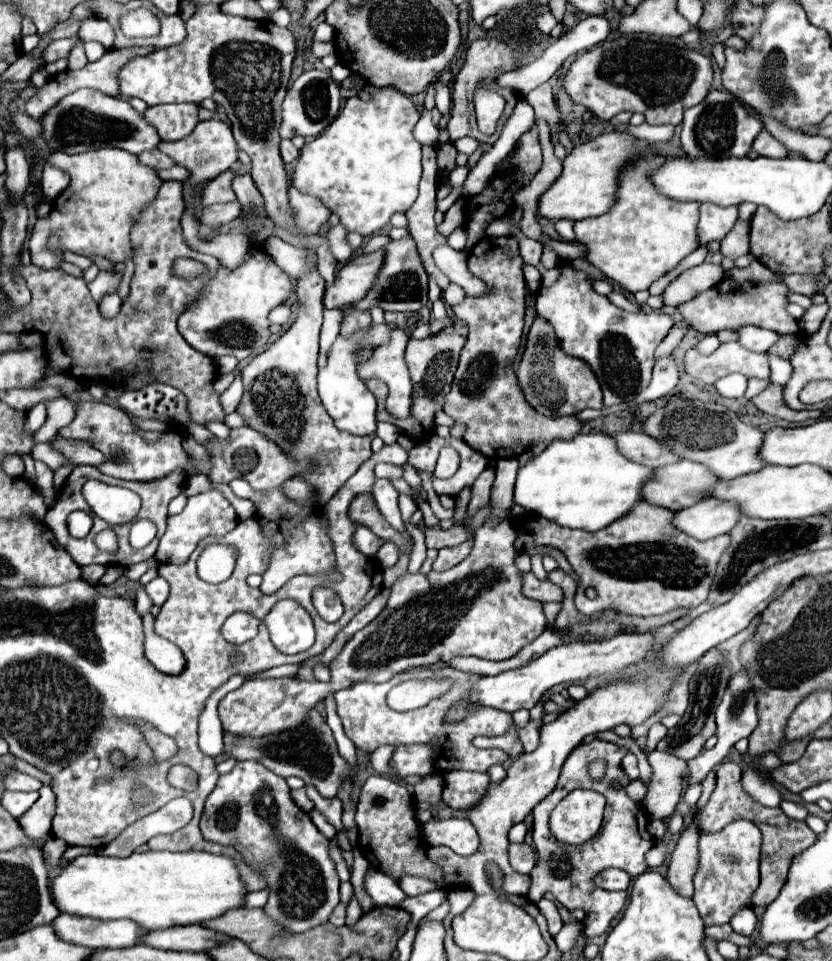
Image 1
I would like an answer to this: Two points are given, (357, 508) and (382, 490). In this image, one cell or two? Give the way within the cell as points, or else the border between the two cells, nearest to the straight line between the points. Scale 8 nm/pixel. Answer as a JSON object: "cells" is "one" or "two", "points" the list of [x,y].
{"cells":"two","points":[[371,493],[387,522],[401,532],[404,532],[406,529]]}

